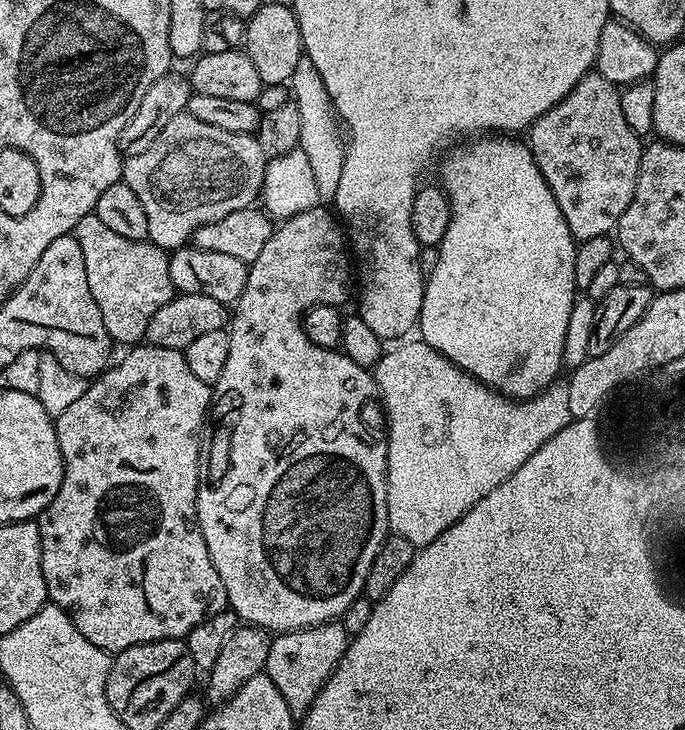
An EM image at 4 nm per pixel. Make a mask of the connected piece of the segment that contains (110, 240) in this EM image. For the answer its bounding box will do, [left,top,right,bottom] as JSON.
[74,214,174,345]

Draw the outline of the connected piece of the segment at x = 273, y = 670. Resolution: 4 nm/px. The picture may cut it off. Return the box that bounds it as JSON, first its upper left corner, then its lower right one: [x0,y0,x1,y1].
[263,623,348,714]

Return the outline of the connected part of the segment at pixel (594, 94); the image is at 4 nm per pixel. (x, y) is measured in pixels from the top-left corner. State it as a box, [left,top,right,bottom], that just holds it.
[526,70,644,242]

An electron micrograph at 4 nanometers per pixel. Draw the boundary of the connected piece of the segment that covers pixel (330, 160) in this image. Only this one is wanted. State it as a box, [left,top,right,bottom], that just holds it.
[288,56,345,202]

